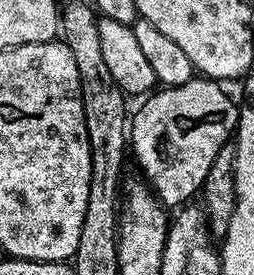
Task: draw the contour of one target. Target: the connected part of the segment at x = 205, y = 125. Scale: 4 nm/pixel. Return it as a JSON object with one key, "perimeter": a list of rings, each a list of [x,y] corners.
{"perimeter":[[[195,78],[175,88],[163,87],[141,101],[142,109],[133,113],[128,124],[128,148],[132,160],[142,167],[145,183],[149,185],[155,196],[167,209],[174,210],[187,202],[193,201],[202,191],[204,178],[208,178],[208,169],[212,166],[212,158],[220,154],[226,144],[231,143],[238,127],[237,103],[230,101],[223,85],[216,80]]]}

